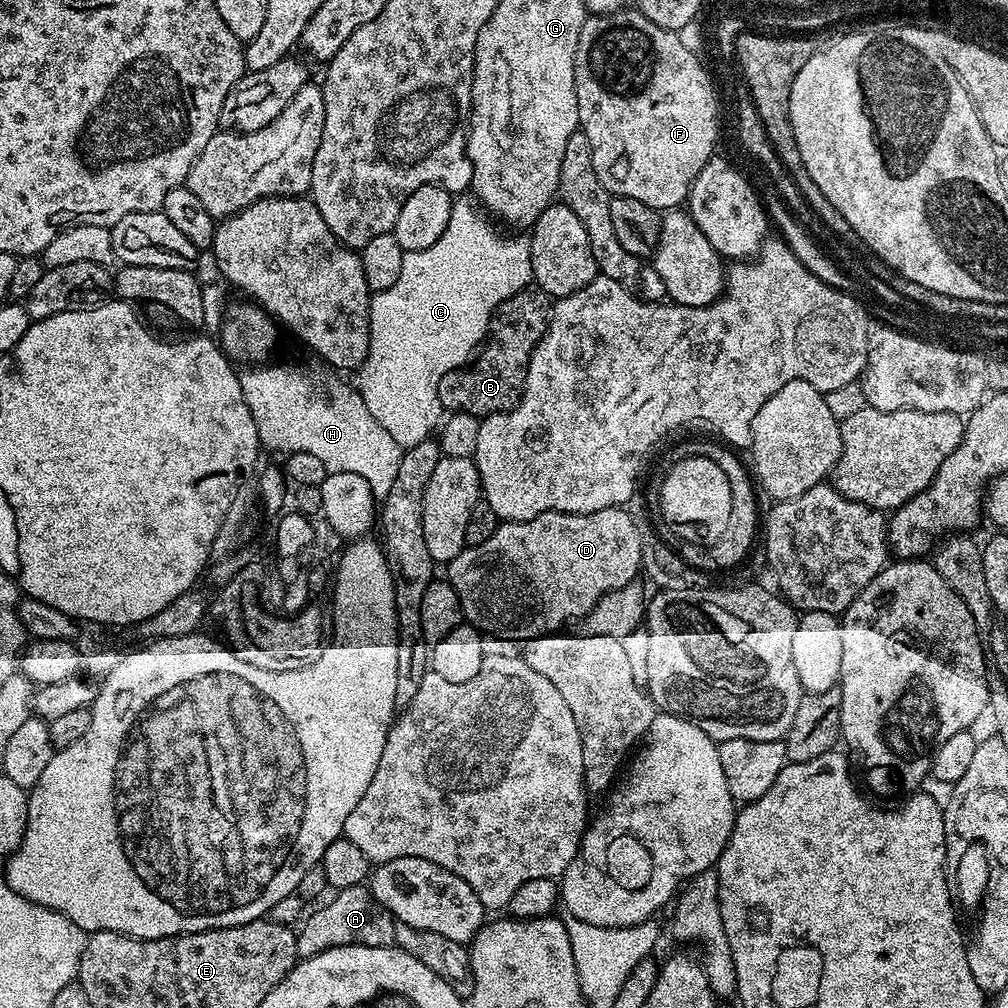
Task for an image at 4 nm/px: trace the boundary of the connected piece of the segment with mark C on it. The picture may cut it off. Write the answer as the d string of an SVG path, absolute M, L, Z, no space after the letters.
M460 198L453 203L450 226L446 226L442 238L438 238L434 246L404 253L398 282L394 282L390 290L375 293L370 306L370 340L410 340L412 344L424 344L430 340L430 356L444 366L442 375L457 371L469 363L468 352L475 353L481 347L482 338L489 335L490 325L500 305L516 292L524 291L532 280L532 246L529 237L520 234L517 240L503 240L496 233L497 225L471 199L464 199L468 198Z

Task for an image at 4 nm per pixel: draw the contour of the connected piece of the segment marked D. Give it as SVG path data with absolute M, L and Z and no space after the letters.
M620 506L598 510L597 512L587 512L586 514L578 514L577 512L543 512L541 516L535 516L532 520L504 522L496 529L496 533L493 536L486 538L486 542L482 542L473 548L465 546L454 559L447 561L446 568L448 568L448 573L446 573L446 579L449 584L454 586L454 590L458 594L460 605L464 611L464 620L485 633L497 632L500 636L509 636L512 640L520 640L519 642L527 642L545 634L556 634L563 629L560 627L567 620L583 621L602 596L613 589L624 588L637 579L636 575L641 575L644 562L644 540L641 536L642 528L636 524L639 524L637 517L632 516L629 511Z

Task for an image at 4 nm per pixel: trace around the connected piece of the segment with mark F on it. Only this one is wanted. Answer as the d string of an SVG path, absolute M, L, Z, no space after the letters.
M624 10L619 14L600 14L596 20L585 27L580 35L578 50L576 51L576 93L578 94L578 114L580 115L579 131L590 138L590 150L594 154L594 170L606 186L606 190L612 196L625 196L626 198L638 198L638 202L646 202L646 206L657 210L679 209L687 201L692 184L695 183L701 170L707 166L709 160L713 159L716 148L716 139L720 136L720 126L722 119L715 113L715 100L712 99L712 87L705 77L705 72L701 71L700 64L693 60L693 56L685 51L677 43L676 39L669 36L667 32L661 32L647 20L638 18L635 10Z

